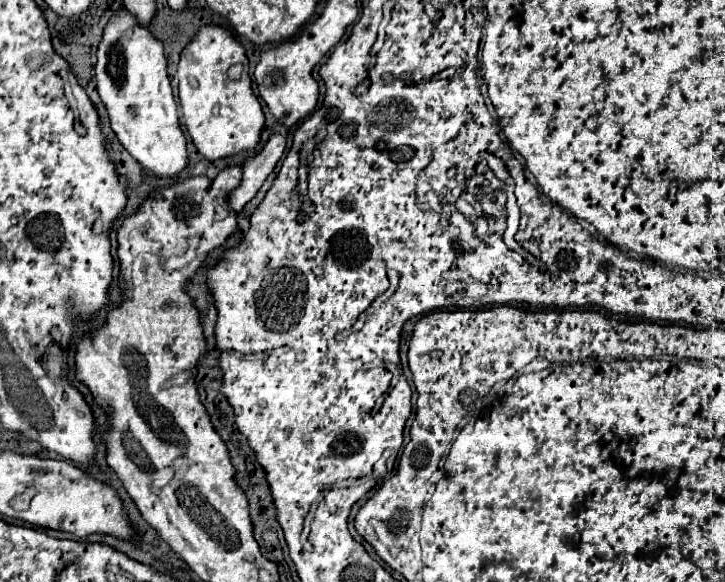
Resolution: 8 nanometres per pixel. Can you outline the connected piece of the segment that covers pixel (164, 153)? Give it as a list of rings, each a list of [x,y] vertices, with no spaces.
[[[121,10],[103,30],[95,64],[97,92],[107,106],[111,128],[123,148],[149,172],[159,178],[175,178],[187,168],[187,144],[179,126],[177,104],[167,76],[163,44],[151,32]]]

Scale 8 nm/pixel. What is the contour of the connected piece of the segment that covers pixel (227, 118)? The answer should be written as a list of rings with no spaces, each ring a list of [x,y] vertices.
[[[203,26],[181,52],[181,62],[177,68],[183,124],[197,150],[209,162],[255,150],[265,124],[265,116],[257,96],[253,94],[249,76],[243,74],[241,80],[231,80],[227,76],[227,70],[233,64],[247,66],[245,48],[229,30],[221,26]]]

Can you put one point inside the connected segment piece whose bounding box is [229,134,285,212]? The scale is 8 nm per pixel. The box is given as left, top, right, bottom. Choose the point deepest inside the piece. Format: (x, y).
(255, 170)

